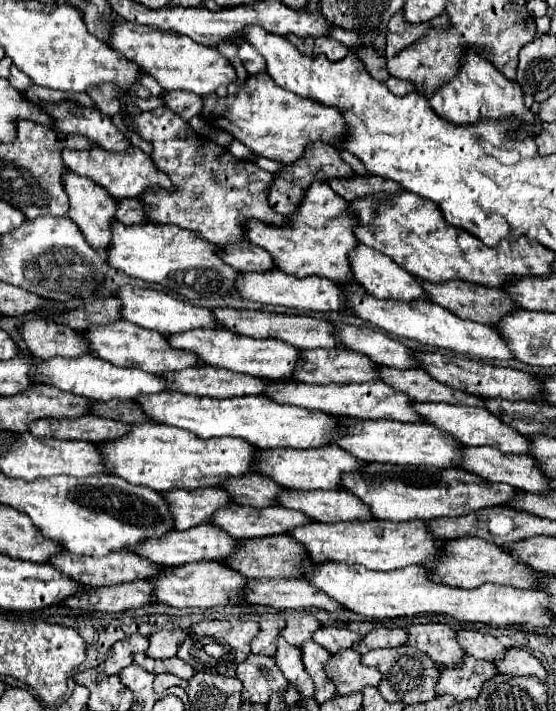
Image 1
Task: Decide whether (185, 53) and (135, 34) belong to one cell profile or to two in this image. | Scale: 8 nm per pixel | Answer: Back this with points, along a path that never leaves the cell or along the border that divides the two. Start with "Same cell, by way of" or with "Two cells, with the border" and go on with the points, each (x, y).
Same cell, by way of (177, 59), (159, 46)

